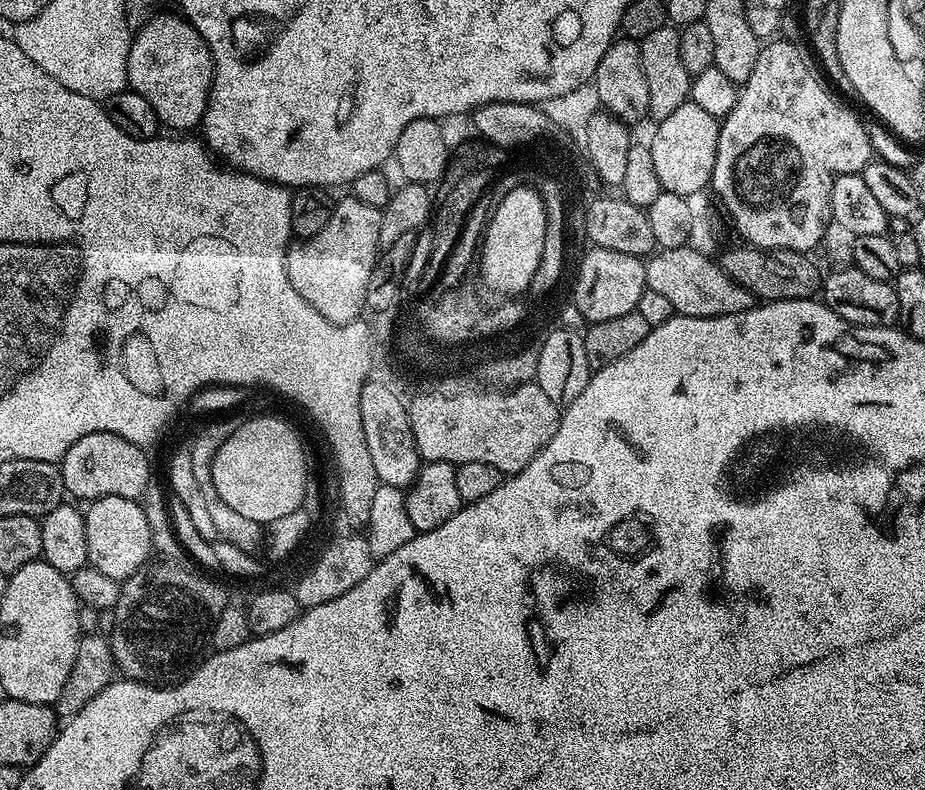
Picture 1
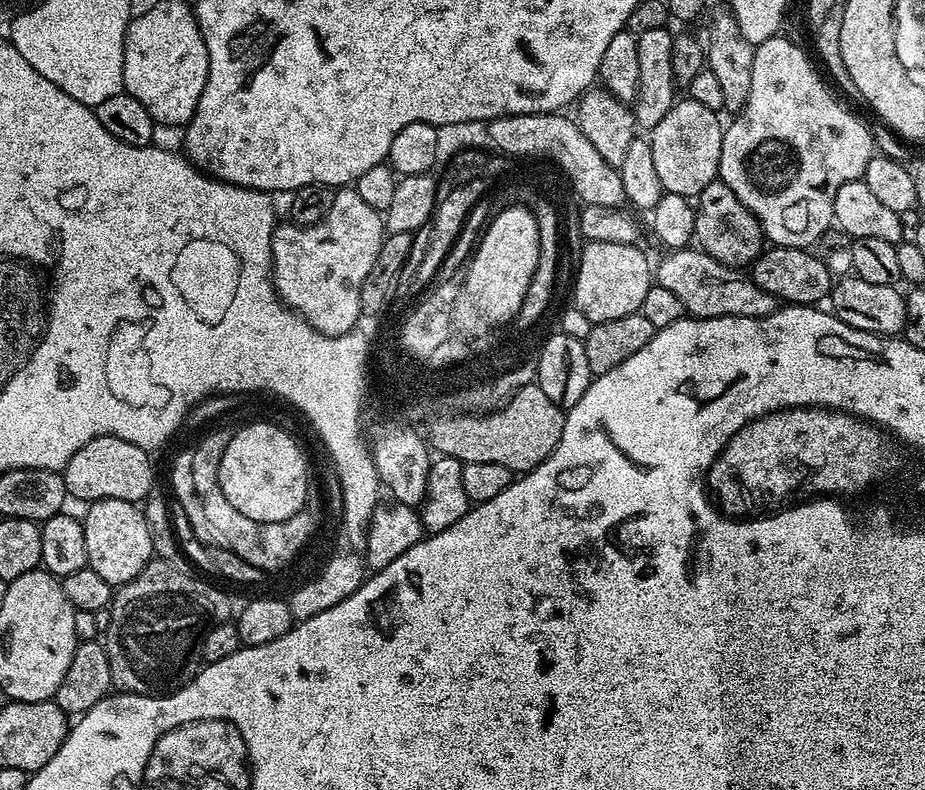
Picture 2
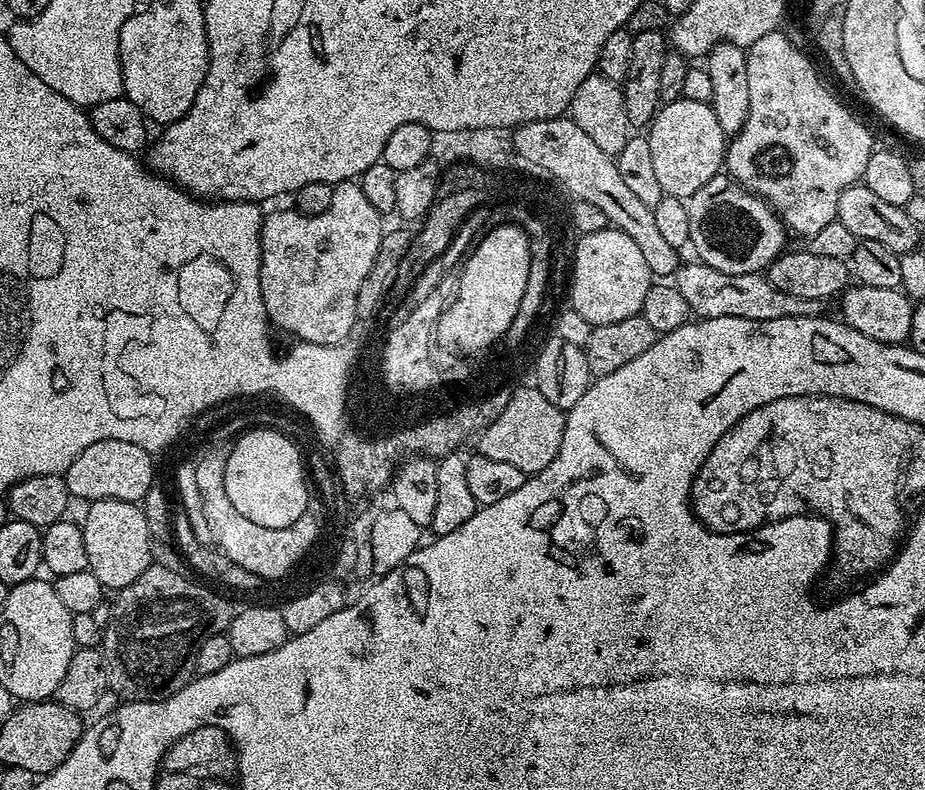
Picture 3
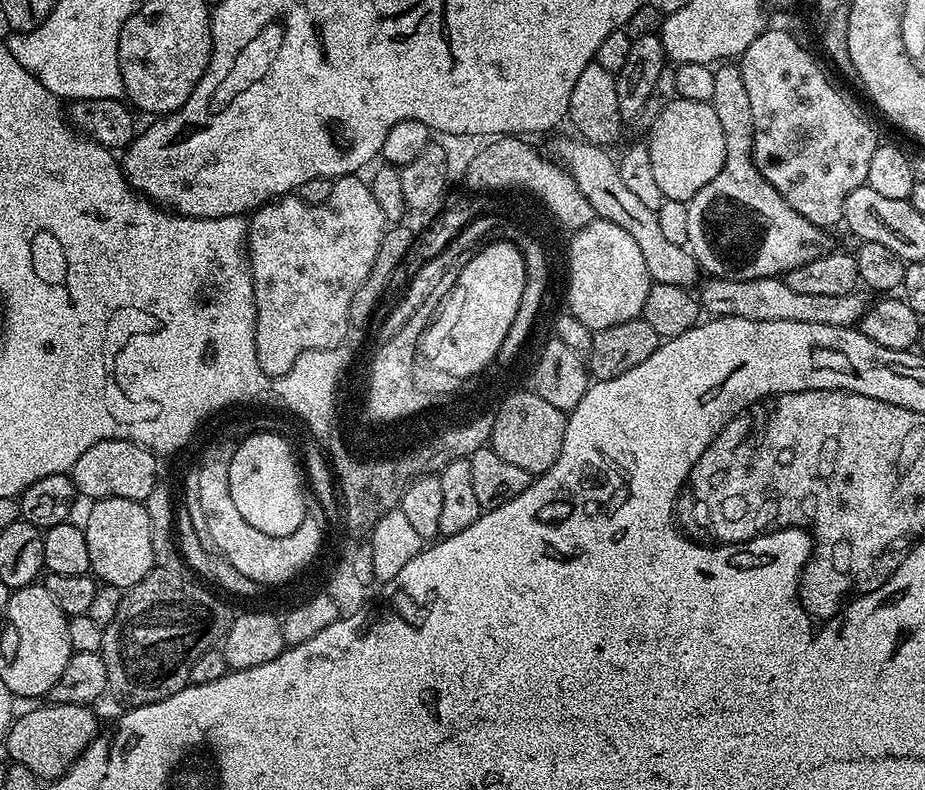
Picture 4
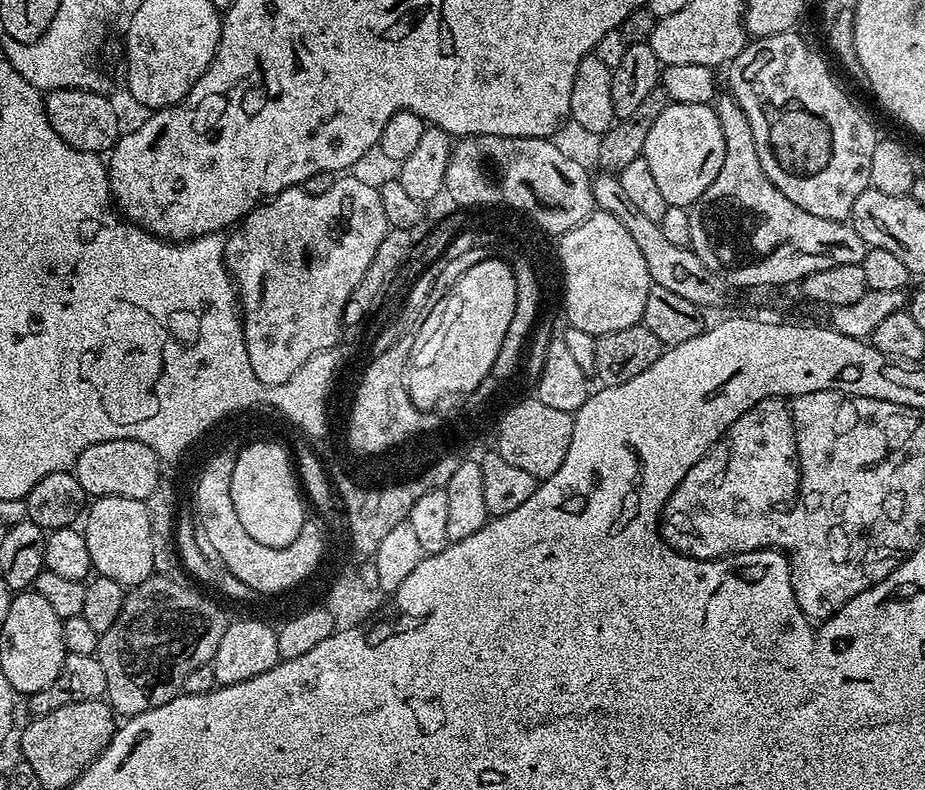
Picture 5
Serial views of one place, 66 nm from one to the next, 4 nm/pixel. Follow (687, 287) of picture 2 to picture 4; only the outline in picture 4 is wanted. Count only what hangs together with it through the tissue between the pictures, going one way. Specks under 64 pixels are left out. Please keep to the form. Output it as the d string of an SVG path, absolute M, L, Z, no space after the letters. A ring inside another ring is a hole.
M767 276L753 280L708 278L699 285L701 309L713 317L737 316L758 322L818 322L818 326L850 328L859 325L870 300L860 290L850 294L797 294L786 286L783 278ZM705 283L705 284L704 284ZM704 284L704 285L703 285ZM701 287L701 288L700 288Z

